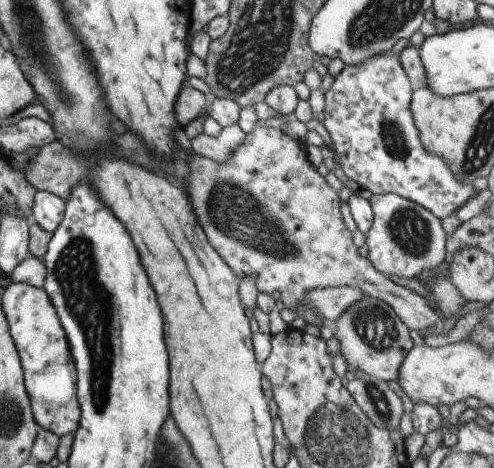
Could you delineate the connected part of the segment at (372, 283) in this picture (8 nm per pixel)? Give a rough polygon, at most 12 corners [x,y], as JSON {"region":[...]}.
{"region":[[255,126],[225,163],[115,156],[185,180],[213,250],[306,324],[353,287],[410,330],[441,318],[357,254],[303,143]]}

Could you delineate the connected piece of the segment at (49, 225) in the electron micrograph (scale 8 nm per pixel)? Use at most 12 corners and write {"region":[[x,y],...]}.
{"region":[[36,191],[32,222],[52,233],[61,222],[64,200]]}

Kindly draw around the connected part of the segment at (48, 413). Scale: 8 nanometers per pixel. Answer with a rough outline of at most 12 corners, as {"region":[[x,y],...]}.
{"region":[[42,288],[1,304],[37,427],[72,435],[75,368]]}

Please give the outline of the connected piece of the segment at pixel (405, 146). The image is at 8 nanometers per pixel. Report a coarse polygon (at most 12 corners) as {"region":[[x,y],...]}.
{"region":[[392,51],[345,65],[323,126],[341,172],[449,216],[476,193],[421,144]]}

